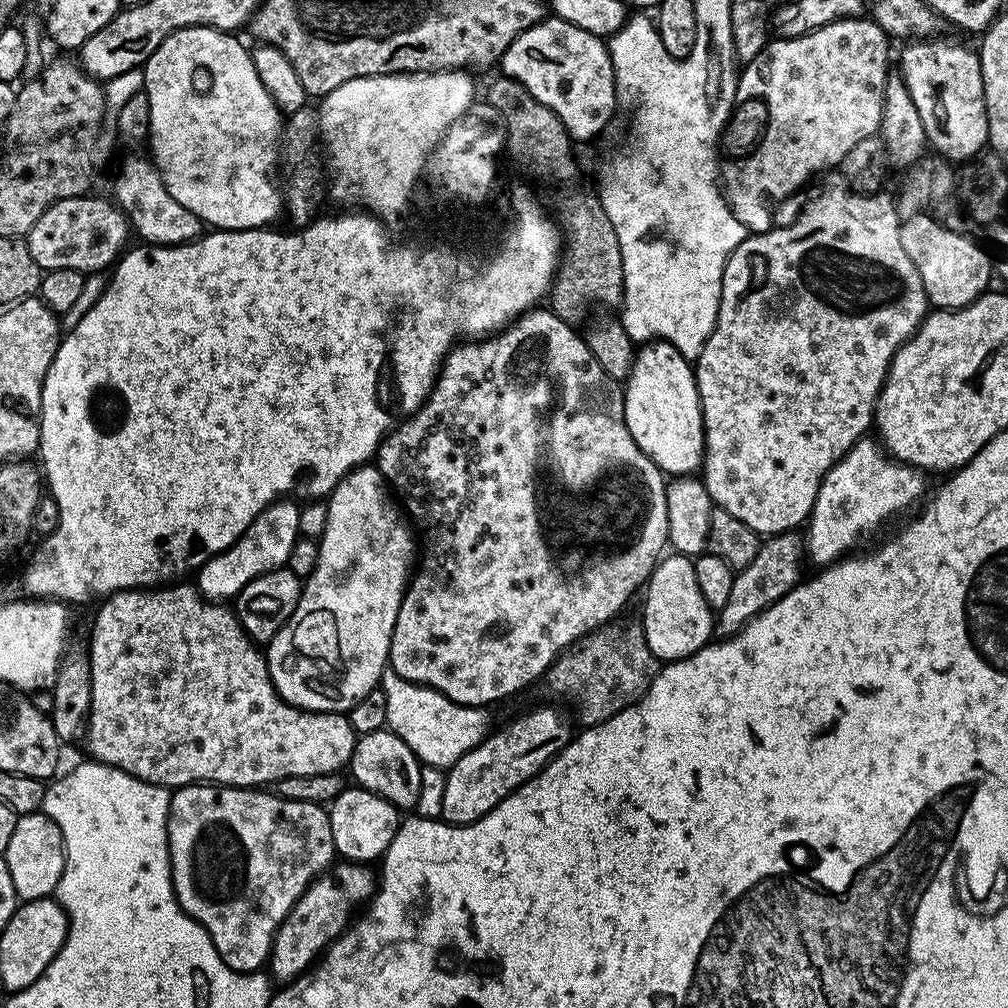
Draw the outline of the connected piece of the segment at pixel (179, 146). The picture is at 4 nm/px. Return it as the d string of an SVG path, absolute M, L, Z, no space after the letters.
M179 28L171 32L165 40L150 54L150 58L142 65L144 72L143 91L150 98L150 136L156 139L156 156L159 167L164 173L174 198L186 206L205 225L216 230L237 232L247 228L263 228L275 225L280 212L285 211L286 200L282 195L282 188L276 185L276 167L282 164L282 141L286 136L286 120L280 108L272 101L270 94L266 94L266 86L262 86L262 78L258 78L258 70L252 61L252 53L236 41L237 37L230 32L222 32L218 28Z

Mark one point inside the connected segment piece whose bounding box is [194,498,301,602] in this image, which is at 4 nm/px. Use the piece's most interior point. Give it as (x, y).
(265, 545)

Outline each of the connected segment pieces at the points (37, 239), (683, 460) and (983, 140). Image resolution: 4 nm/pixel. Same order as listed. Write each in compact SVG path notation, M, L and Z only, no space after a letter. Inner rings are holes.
M85 194L60 200L51 204L46 214L34 222L27 234L26 243L41 270L69 268L89 274L99 273L116 264L129 243L128 217L115 199L107 200L104 196L96 195Z
M664 340L645 343L637 351L624 388L624 417L634 442L638 442L643 452L669 477L693 475L703 465L704 415L700 409L696 373L690 361Z
M914 40L903 45L898 71L918 106L929 145L952 160L968 160L989 147L980 57L956 40Z

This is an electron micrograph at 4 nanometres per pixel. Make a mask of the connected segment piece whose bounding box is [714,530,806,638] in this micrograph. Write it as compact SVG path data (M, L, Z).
M799 531L780 532L777 536L769 536L763 541L754 554L754 562L750 566L739 569L735 573L736 581L730 590L730 598L726 606L718 609L714 620L714 632L717 637L731 638L774 601L781 600L791 588L801 583L800 563L806 560L806 540Z

